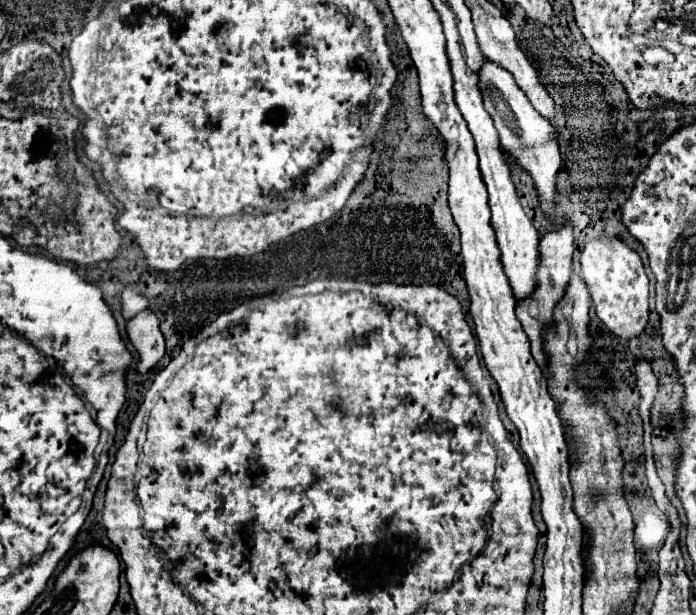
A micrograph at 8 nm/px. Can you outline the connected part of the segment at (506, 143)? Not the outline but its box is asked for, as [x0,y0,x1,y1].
[479,59,561,225]

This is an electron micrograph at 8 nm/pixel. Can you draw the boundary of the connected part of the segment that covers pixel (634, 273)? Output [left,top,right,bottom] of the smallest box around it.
[581,239,649,339]

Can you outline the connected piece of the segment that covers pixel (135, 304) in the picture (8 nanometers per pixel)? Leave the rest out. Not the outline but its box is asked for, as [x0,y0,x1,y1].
[123,291,149,319]

